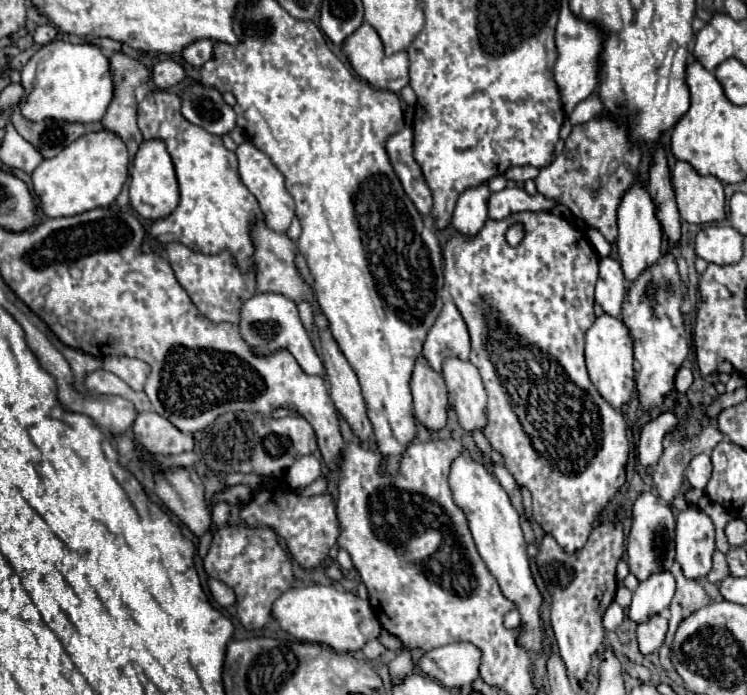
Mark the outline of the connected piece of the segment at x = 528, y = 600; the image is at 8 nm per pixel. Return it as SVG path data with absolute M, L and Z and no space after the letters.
M459 454L451 464L449 474L449 486L453 492L455 504L465 512L469 530L473 534L473 540L477 544L477 550L487 564L489 572L497 578L503 594L515 602L517 610L521 612L521 622L525 626L525 634L521 636L519 644L527 648L533 656L537 656L543 648L543 630L541 630L541 594L535 586L535 580L529 570L529 558L525 552L525 540L523 532L519 528L519 514L511 506L507 492L501 488L501 484L485 470L485 466L477 460L473 460L469 454Z

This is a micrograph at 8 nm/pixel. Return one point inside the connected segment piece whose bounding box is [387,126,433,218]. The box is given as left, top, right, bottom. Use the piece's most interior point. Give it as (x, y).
(400, 147)

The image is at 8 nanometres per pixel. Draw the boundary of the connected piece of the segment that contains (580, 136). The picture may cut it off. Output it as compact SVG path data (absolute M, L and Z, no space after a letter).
M603 112L581 126L573 126L561 156L541 168L535 178L537 192L561 202L573 216L581 218L587 226L597 228L605 240L613 242L617 238L617 206L621 194L625 194L635 178L643 152L645 144L631 140L631 122Z

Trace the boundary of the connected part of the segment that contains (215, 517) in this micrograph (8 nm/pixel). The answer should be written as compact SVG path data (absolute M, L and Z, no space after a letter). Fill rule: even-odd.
M215 504L215 508L211 510L211 520L213 520L213 524L223 526L223 524L227 524L229 514L231 514L231 506L229 504Z

